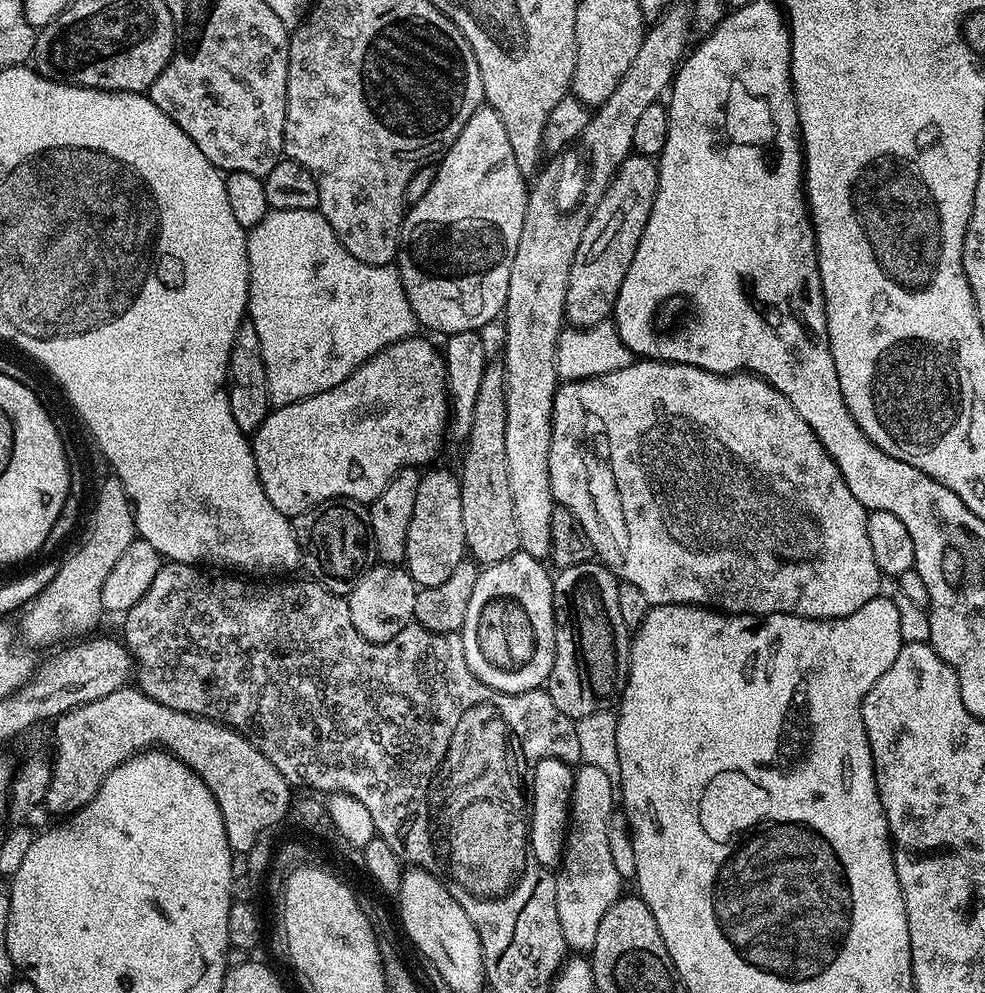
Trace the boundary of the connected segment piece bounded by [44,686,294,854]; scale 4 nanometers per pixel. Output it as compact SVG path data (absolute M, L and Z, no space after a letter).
M125 686L114 690L114 694L106 694L106 698L98 698L94 702L82 705L64 716L57 716L54 721L56 727L56 752L52 756L52 777L48 793L44 799L46 808L57 812L57 817L67 818L79 808L86 807L98 794L102 782L120 764L125 764L137 752L146 752L160 749L172 753L183 762L210 790L214 802L218 802L218 810L222 814L222 826L225 827L226 842L231 846L233 853L247 854L258 834L268 829L275 829L275 824L293 807L293 785L288 779L262 754L253 748L250 741L240 732L219 724L217 720L208 720L205 716L186 714L182 710L170 710L170 706L162 706L162 702L154 702L141 692L139 687Z

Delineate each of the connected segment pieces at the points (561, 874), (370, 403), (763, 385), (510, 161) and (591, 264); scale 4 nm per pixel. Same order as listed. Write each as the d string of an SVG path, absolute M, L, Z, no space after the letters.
M581 763L572 773L572 806L568 814L568 831L564 837L564 854L554 876L558 922L562 926L565 945L576 954L591 953L594 938L598 938L602 914L606 914L606 910L610 910L610 906L622 894L622 881L618 870L614 870L614 858L610 856L608 833L608 819L617 808L618 792L610 786L609 776L598 766Z
M420 334L406 337L404 340L396 341L392 345L386 345L380 352L373 354L364 364L359 364L344 381L322 394L314 394L305 400L299 400L293 404L281 404L273 407L268 416L258 426L256 432L251 433L250 443L254 462L258 470L258 478L262 482L262 490L266 490L266 498L283 516L295 518L301 516L306 510L310 510L315 504L324 504L328 500L359 500L371 502L386 490L386 486L397 472L403 468L416 468L420 464L431 465L440 447L446 444L446 433L448 431L448 418L450 409L448 406L448 387L446 386L446 370L444 369L444 358L439 347L436 348L428 340L423 340Z
M640 358L640 359L637 359L637 360L636 360L636 361L635 361L635 362L633 362L633 363L631 363L631 364L628 364L628 365L626 365L626 367L624 367L624 368L623 368L623 369L622 369L622 370L614 370L614 371L613 371L613 372L611 372L611 373L610 373L610 374L602 374L602 375L601 375L601 376L591 376L591 377L590 377L590 378L586 378L586 379L585 379L585 380L569 380L569 381L567 381L567 382L564 382L564 383L561 383L561 384L560 384L560 385L559 385L559 387L557 387L557 389L556 389L556 393L555 393L555 394L554 394L554 402L553 402L553 403L552 403L552 437L551 437L551 438L550 438L550 490L551 490L551 491L552 491L552 499L553 499L553 501L555 501L555 503L556 503L556 504L557 504L557 505L559 505L559 507L562 507L562 508L565 508L565 509L566 509L566 510L570 510L570 514L574 514L574 518L575 518L575 519L576 519L576 521L578 521L578 522L579 522L579 523L580 523L580 525L581 525L581 526L582 526L582 530L583 530L583 531L584 531L584 533L585 533L585 534L586 534L586 538L590 538L590 542L591 542L591 543L592 543L592 551L593 551L593 553L595 553L595 555L596 555L596 556L597 556L597 557L598 557L598 560L599 560L599 563L601 563L601 564L603 564L603 565L605 565L605 566L606 566L606 567L607 567L607 568L609 568L609 569L610 569L610 571L612 571L612 574L613 574L613 576L615 576L615 577L616 577L616 579L617 579L617 581L620 581L620 582L621 582L621 581L624 581L624 582L626 582L626 583L629 583L629 584L631 584L631 585L633 585L633 586L638 586L638 589L640 589L640 590L642 590L642 593L643 593L643 594L645 594L645 596L646 596L646 598L647 598L647 599L648 599L648 602L649 602L649 605L652 605L652 606L655 606L655 605L658 605L658 604L699 604L699 605L701 605L701 606L708 606L708 605L711 605L711 607L712 607L712 608L713 608L713 609L716 609L716 610L719 610L719 611L722 611L722 612L727 612L727 613L729 613L729 614L743 614L743 615L745 615L745 616L769 616L769 615L770 615L770 614L774 614L774 613L775 613L775 612L777 612L777 613L778 613L778 614L794 614L794 615L795 615L795 616L805 616L805 617L806 617L806 618L814 618L814 619L815 619L815 620L833 620L833 619L834 619L834 618L842 618L842 617L843 617L843 616L849 616L849 615L850 615L850 614L854 614L854 610L862 610L862 606L866 606L866 602L870 602L870 601L871 601L871 600L873 600L873 599L874 599L874 597L876 597L876 596L879 596L879 595L881 595L881 592L882 592L882 588L880 588L880 580L881 580L881 581L882 581L882 574L881 574L881 573L880 573L880 571L879 571L879 570L878 570L878 564L877 564L877 563L876 563L876 562L874 562L874 553L872 553L872 552L871 552L871 550L870 550L870 538L869 538L869 536L868 536L868 535L867 535L867 534L866 534L866 522L867 522L867 521L868 521L868 513L869 513L869 509L866 509L866 508L864 508L864 507L863 507L863 506L862 506L862 502L858 502L858 498L854 498L854 494L850 494L850 486L846 486L846 482L845 482L845 481L844 481L844 479L843 479L843 478L842 478L842 474L841 474L841 473L840 473L840 467L838 467L838 466L837 466L837 465L836 465L836 463L835 463L835 462L833 462L833 461L832 461L832 459L831 459L831 458L830 458L830 454L829 454L829 453L828 453L828 451L827 451L827 450L825 450L825 448L824 448L824 447L823 447L823 446L822 446L822 442L818 442L818 438L817 438L817 437L816 437L816 435L815 435L815 434L814 434L814 430L810 430L810 426L806 426L806 421L805 421L805 420L804 420L804 419L802 419L802 414L798 414L798 410L794 410L794 406L790 406L790 402L786 402L786 398L785 398L785 397L784 397L784 395L783 395L783 394L781 394L781 392L779 392L779 391L778 391L778 390L774 390L774 386L770 386L770 385L769 385L769 384L767 384L767 383L766 383L766 381L764 381L764 380L763 380L763 378L761 378L761 377L760 377L760 376L754 376L754 375L751 375L751 374L749 374L749 373L746 373L746 372L734 372L734 373L732 373L732 375L730 375L730 376L723 376L723 375L722 375L722 374L714 374L714 373L713 373L713 372L711 372L711 371L710 371L710 370L702 370L702 369L701 369L701 368L699 368L699 367L698 367L698 366L686 366L686 365L685 365L685 364L679 364L679 363L678 363L678 362L666 362L666 361L665 361L665 360L646 360L646 359L643 359L643 358Z
M481 106L472 115L470 122L462 126L462 134L458 134L458 138L454 138L452 145L439 157L434 186L430 186L430 190L426 190L426 194L422 194L422 198L418 198L418 202L411 205L404 213L404 225L400 231L400 248L396 251L394 264L399 269L406 298L409 299L414 314L424 328L425 326L433 328L436 332L444 332L443 334L475 332L484 330L495 316L499 317L503 313L510 286L510 266L514 262L514 253L518 250L518 238L522 238L522 218L526 218L528 190L526 178L518 170L518 162L514 162L514 150L510 147L506 126L502 126L502 118L498 118L493 108Z
M633 154L620 163L608 189L596 202L590 222L586 230L582 230L574 266L570 266L570 282L566 282L564 319L571 327L593 328L611 317L618 290L622 290L622 278L626 278L626 270L630 270L630 262L634 262L638 242L642 242L642 230L646 230L654 206L659 177L660 169L653 157Z

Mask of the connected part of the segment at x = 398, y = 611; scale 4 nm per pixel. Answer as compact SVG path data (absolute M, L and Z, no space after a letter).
M376 562L360 575L358 586L348 593L346 599L350 606L350 622L354 622L354 630L375 644L394 638L409 624L413 623L414 598L418 585L410 578L407 568L395 564Z

